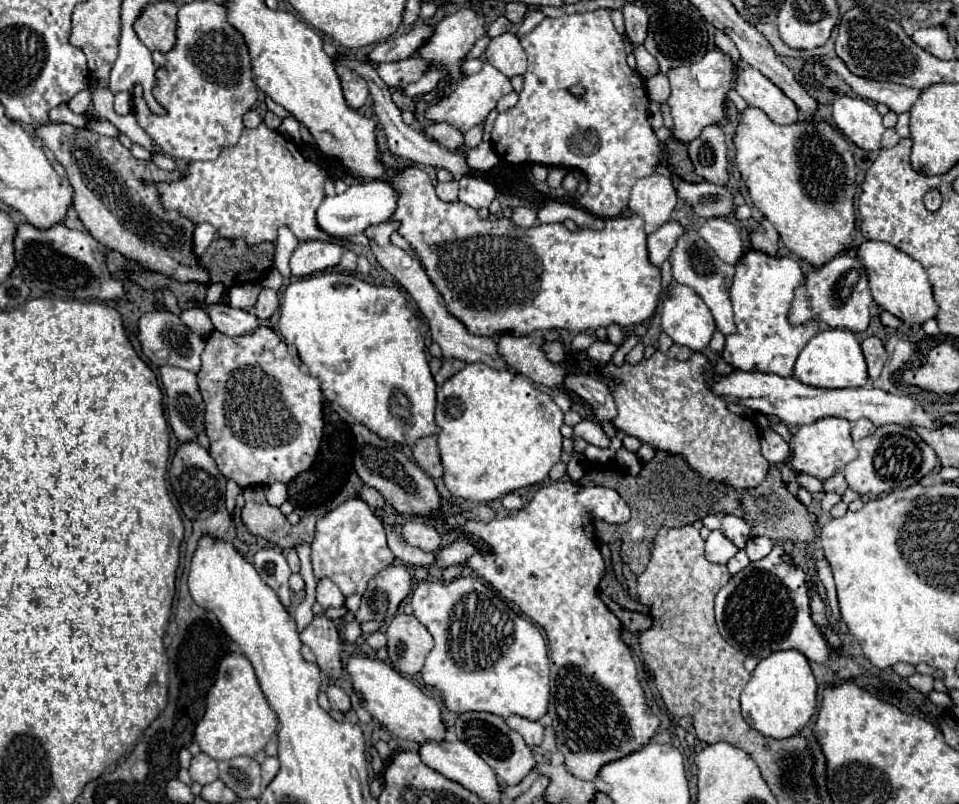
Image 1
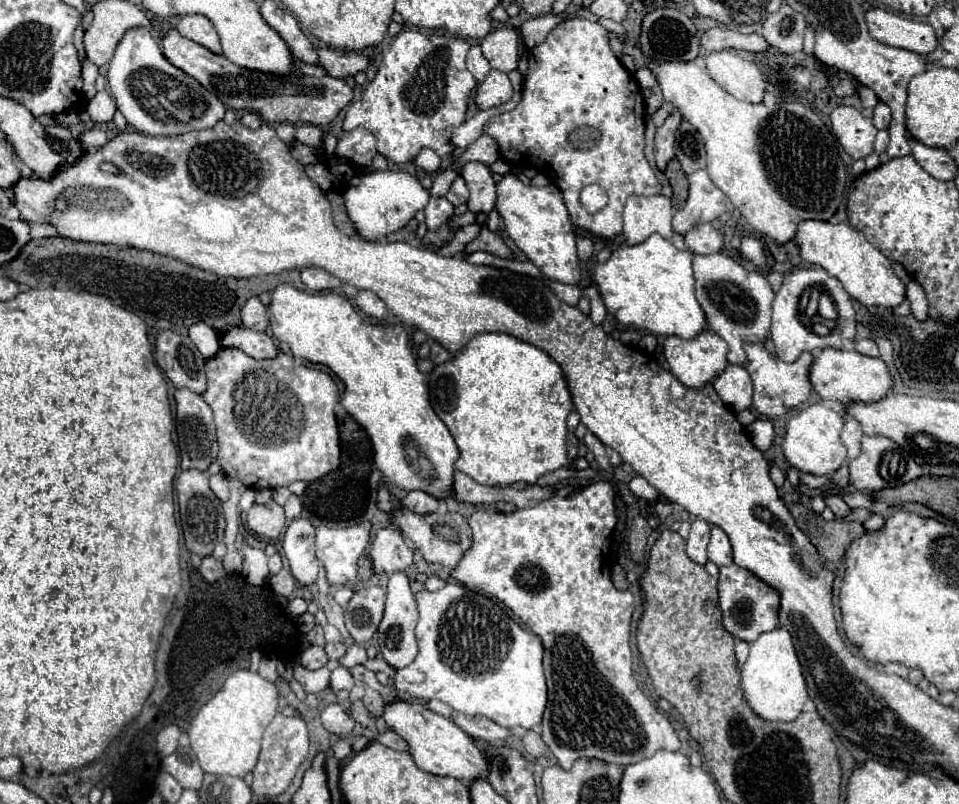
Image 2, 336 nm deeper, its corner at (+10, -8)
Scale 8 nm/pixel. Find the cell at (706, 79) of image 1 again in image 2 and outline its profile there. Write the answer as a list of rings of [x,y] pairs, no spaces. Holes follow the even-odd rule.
[[[674,111],[662,127],[656,129],[656,139],[654,139],[654,155],[656,155],[656,167],[660,171],[666,169],[668,161],[674,157],[674,133],[680,127],[682,115]]]

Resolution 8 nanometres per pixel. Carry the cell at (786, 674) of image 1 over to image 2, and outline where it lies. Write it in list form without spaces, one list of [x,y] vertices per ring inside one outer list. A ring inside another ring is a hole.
[[[784,627],[762,633],[750,647],[750,655],[740,671],[740,689],[754,709],[766,721],[794,721],[808,701],[806,681],[792,645],[792,637]]]

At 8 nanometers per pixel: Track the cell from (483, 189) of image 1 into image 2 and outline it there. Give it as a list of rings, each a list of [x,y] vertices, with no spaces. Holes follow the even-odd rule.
[[[460,175],[454,179],[454,183],[452,183],[446,199],[448,199],[454,207],[458,207],[458,205],[462,205],[462,203],[468,201],[468,187],[466,187],[466,183],[464,183],[464,179],[462,179]]]

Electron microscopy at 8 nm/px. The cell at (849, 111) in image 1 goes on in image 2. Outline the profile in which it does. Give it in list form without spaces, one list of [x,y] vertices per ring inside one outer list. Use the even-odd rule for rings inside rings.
[[[840,105],[830,113],[830,119],[838,143],[852,159],[864,159],[872,153],[872,143],[878,129],[858,109]]]

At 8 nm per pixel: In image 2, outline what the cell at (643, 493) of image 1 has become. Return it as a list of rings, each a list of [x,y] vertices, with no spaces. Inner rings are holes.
[[[796,503],[792,509],[792,515],[798,523],[798,527],[808,535],[812,545],[818,549],[820,555],[824,555],[830,563],[838,563],[844,557],[846,547],[866,533],[864,525],[858,521],[826,521],[822,515],[816,515],[812,509]]]

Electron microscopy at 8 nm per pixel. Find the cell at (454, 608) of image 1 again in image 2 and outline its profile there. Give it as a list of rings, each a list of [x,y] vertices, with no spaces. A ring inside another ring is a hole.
[[[452,583],[452,585],[446,585],[444,589],[440,589],[440,591],[436,591],[436,593],[432,593],[432,591],[420,591],[420,593],[416,593],[416,601],[418,601],[418,611],[420,611],[420,619],[418,619],[418,625],[416,625],[418,655],[416,655],[416,659],[414,659],[410,665],[406,665],[406,667],[402,667],[402,669],[396,671],[396,677],[394,677],[394,687],[396,687],[396,691],[404,691],[404,693],[408,693],[410,697],[422,699],[422,701],[440,699],[440,701],[448,703],[452,709],[462,711],[462,713],[466,713],[466,715],[482,715],[482,717],[488,717],[488,719],[492,719],[494,723],[506,727],[506,729],[510,731],[510,734],[521,735],[521,739],[524,739],[526,731],[530,731],[530,729],[540,731],[541,737],[541,722],[544,709],[546,709],[546,701],[548,701],[548,695],[546,695],[546,693],[548,693],[548,687],[546,687],[544,669],[542,669],[544,647],[542,647],[542,641],[538,639],[538,635],[524,631],[514,619],[508,617],[508,613],[506,613],[496,601],[492,601],[490,597],[486,597],[486,595],[482,595],[482,593],[478,593],[478,591],[470,591],[470,589],[466,589],[464,585],[454,585],[454,583]]]

